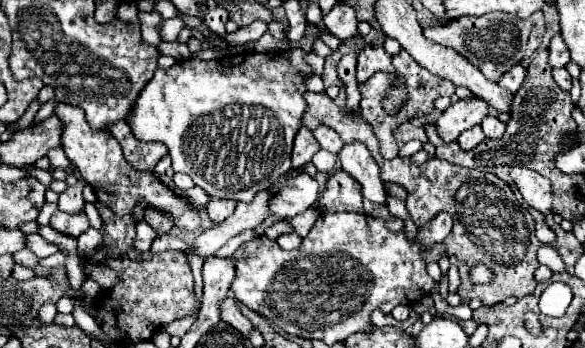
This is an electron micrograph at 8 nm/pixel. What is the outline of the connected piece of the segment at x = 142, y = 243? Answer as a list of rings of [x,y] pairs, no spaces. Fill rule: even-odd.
[[[141,220],[139,224],[137,224],[137,236],[135,236],[135,248],[137,250],[141,250],[141,252],[147,252],[149,248],[151,248],[151,244],[153,244],[153,240],[155,240],[155,230],[145,222],[145,220]]]

